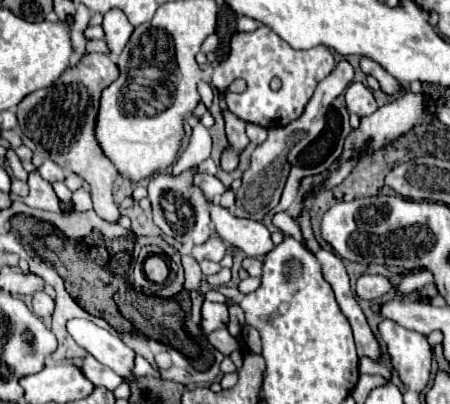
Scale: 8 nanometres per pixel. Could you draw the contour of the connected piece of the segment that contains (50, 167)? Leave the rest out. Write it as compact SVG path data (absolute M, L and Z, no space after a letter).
M47 157L43 159L43 163L41 163L41 167L39 167L37 171L39 171L39 175L41 175L43 179L47 179L49 183L53 183L53 181L63 181L63 179L65 179L65 169L61 169L57 163L49 161Z

